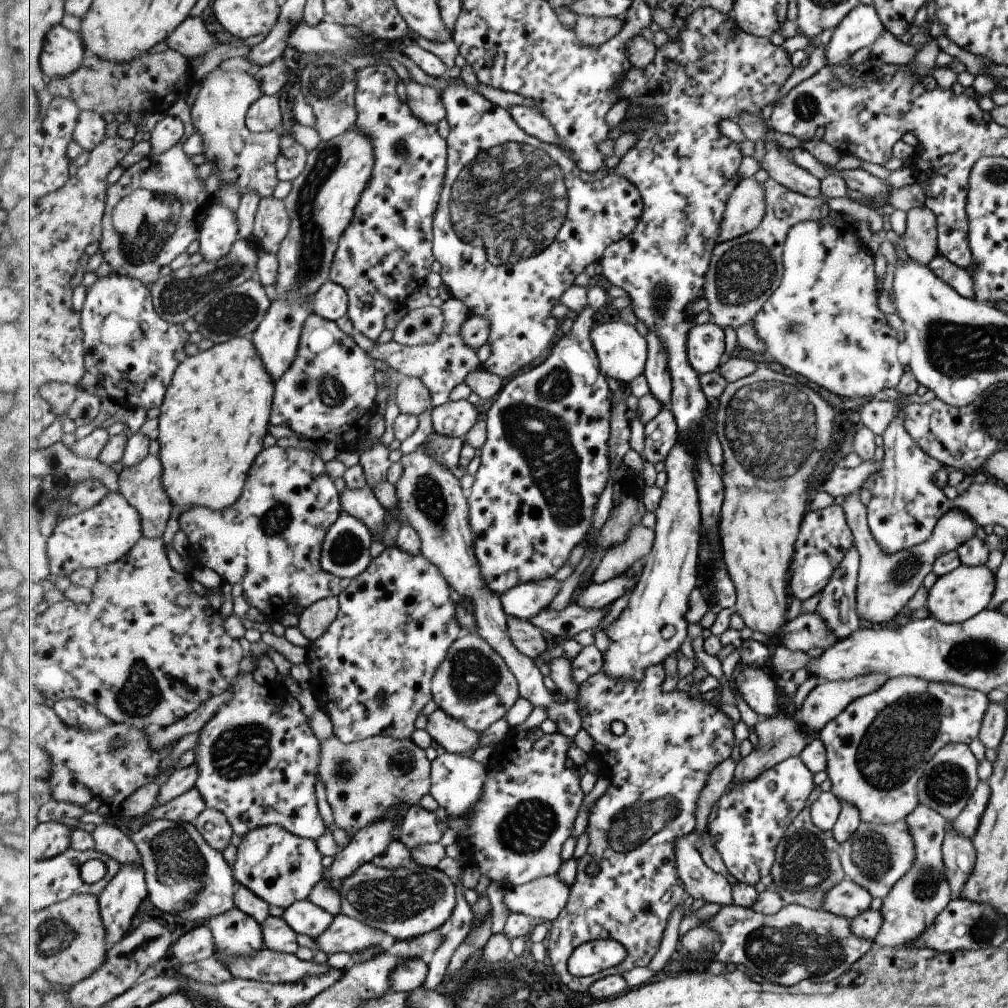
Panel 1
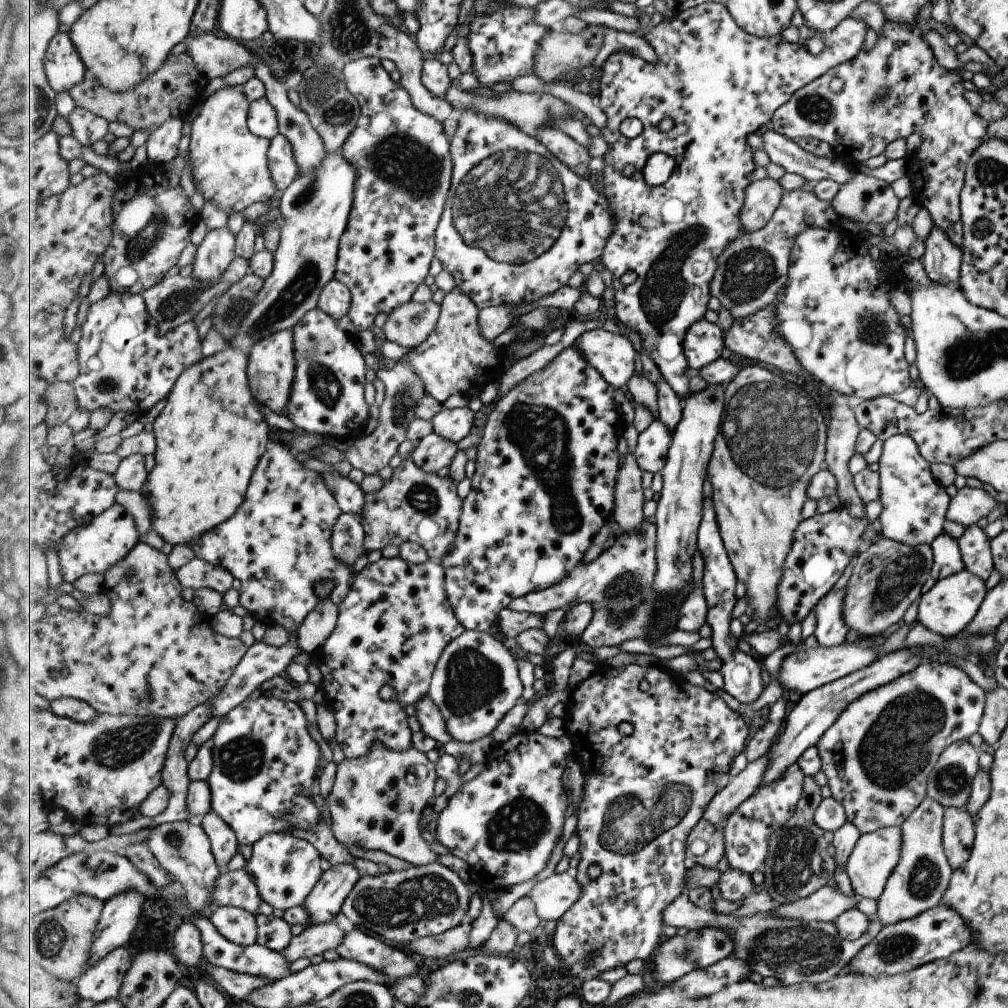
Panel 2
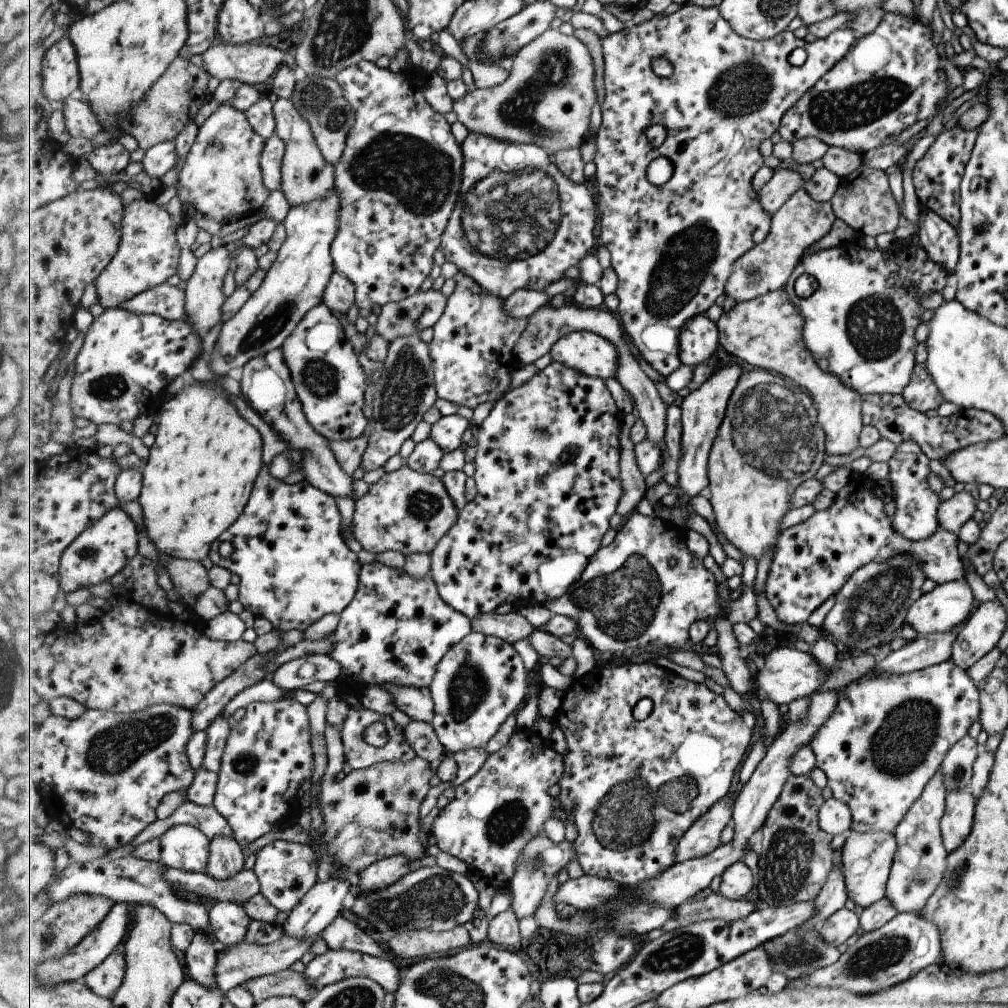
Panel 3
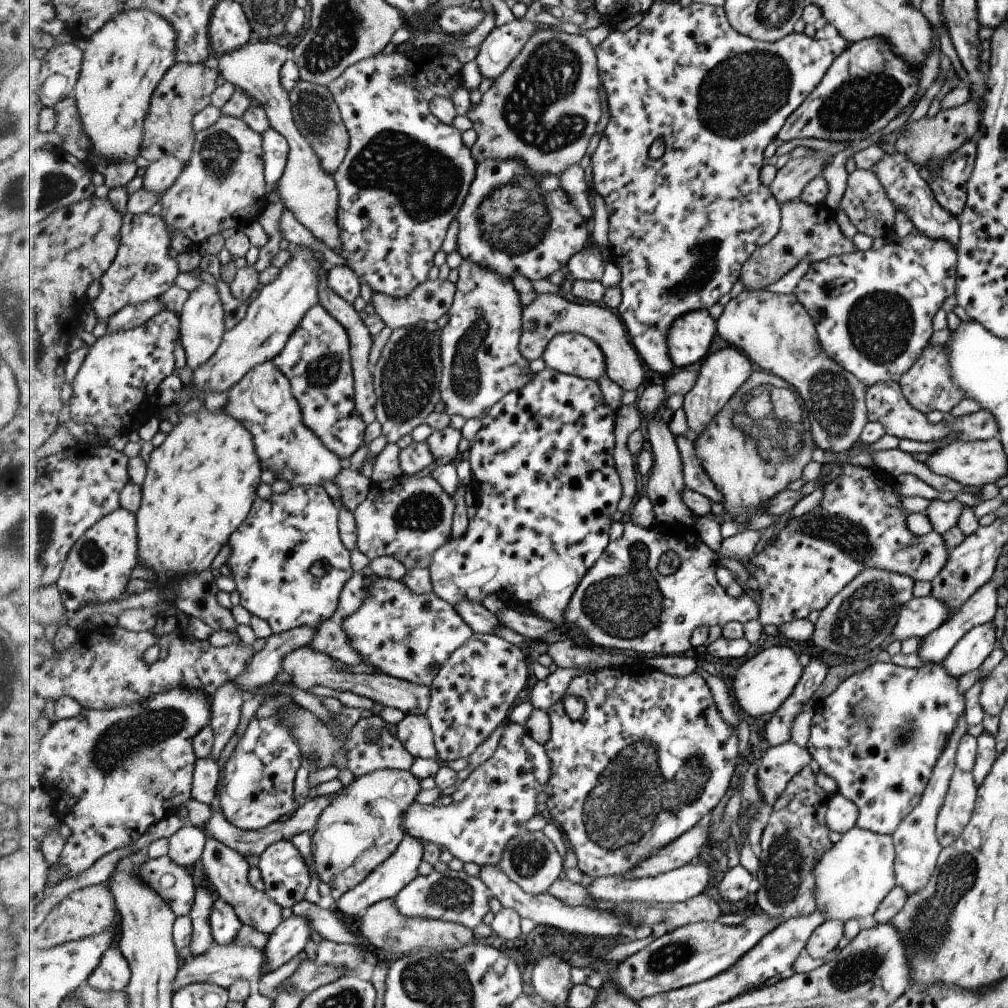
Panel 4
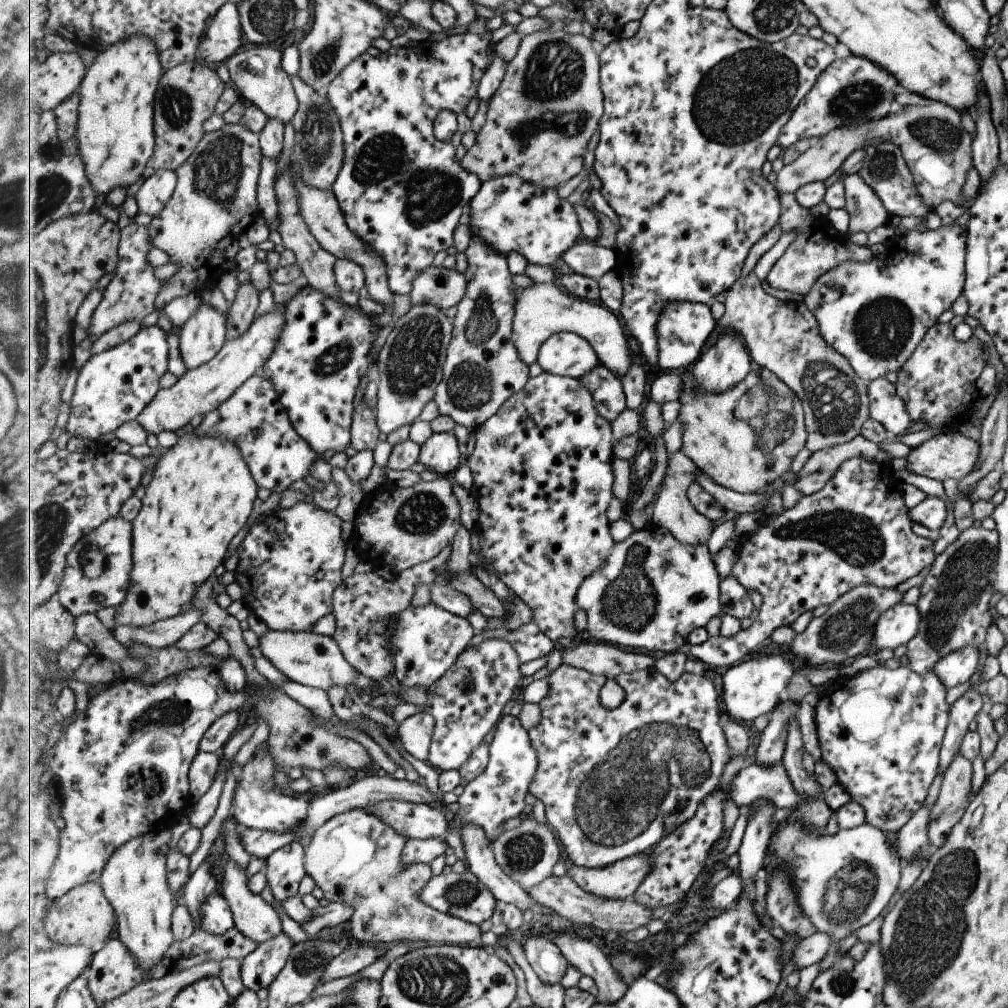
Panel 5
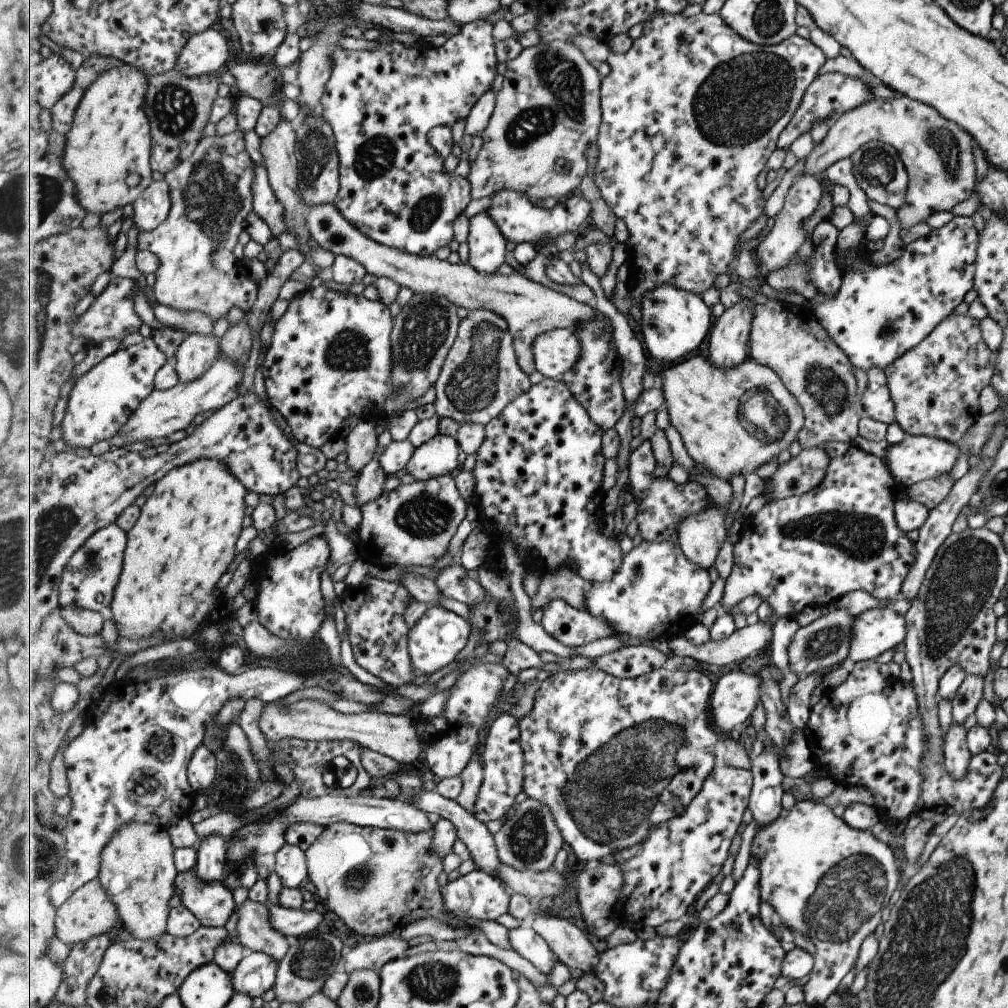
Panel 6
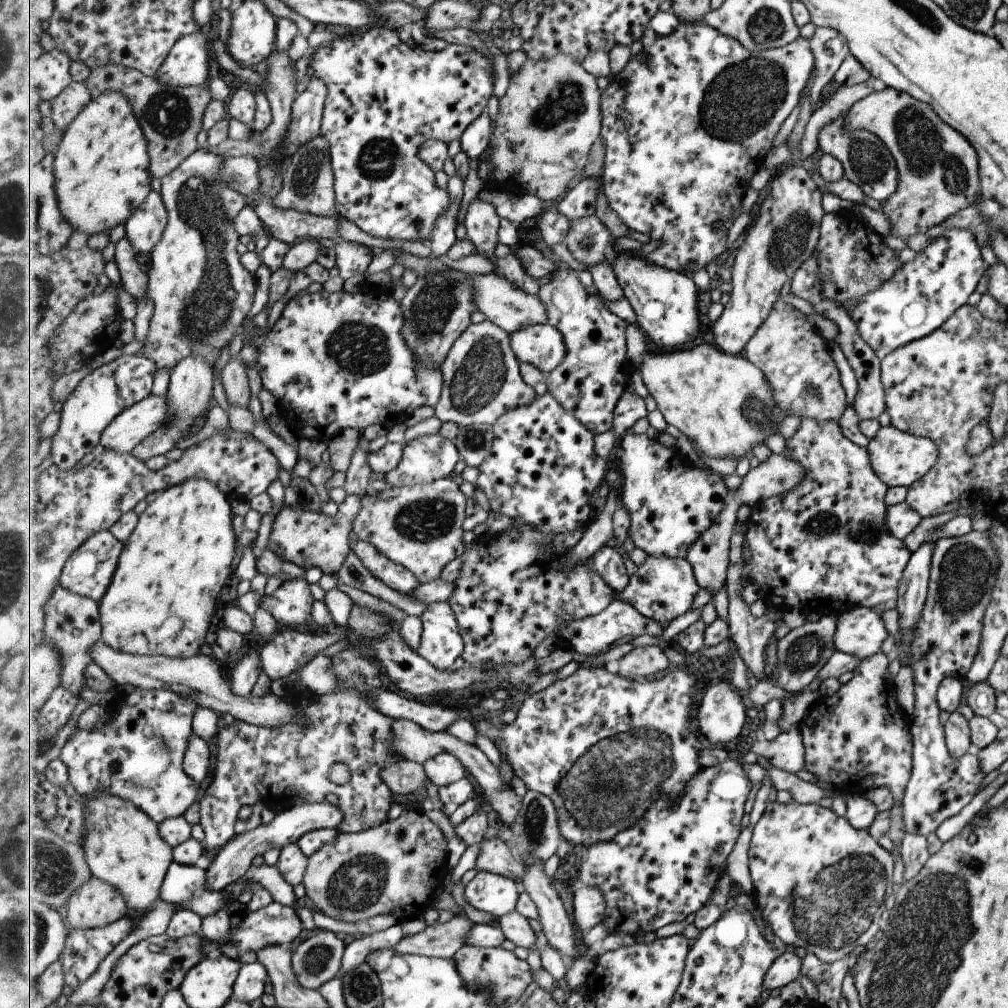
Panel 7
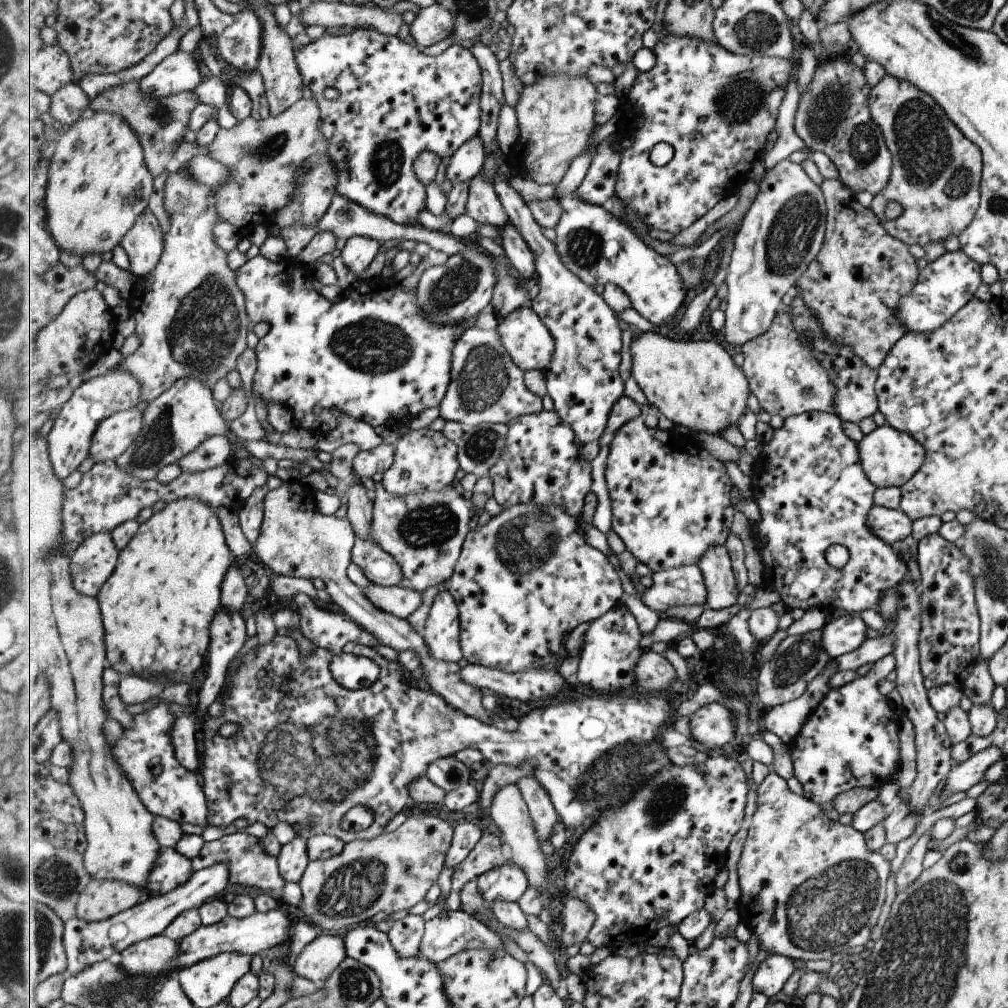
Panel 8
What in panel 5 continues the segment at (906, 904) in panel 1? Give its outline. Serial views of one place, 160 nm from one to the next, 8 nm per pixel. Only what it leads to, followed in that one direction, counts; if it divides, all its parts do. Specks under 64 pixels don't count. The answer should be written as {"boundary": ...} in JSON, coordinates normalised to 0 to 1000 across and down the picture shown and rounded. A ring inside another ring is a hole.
{"boundary":[[[965,681],[961,682],[945,698],[942,698],[939,718],[931,746],[931,762],[934,762],[935,768],[946,748],[950,746],[955,729],[960,725],[959,718],[967,714],[968,708],[975,702],[973,685]],[[914,800],[904,808],[904,812],[889,824],[890,827],[890,842],[888,845],[895,857],[896,854],[904,850],[918,850],[922,849],[926,843],[921,829],[920,818],[923,803]]]}

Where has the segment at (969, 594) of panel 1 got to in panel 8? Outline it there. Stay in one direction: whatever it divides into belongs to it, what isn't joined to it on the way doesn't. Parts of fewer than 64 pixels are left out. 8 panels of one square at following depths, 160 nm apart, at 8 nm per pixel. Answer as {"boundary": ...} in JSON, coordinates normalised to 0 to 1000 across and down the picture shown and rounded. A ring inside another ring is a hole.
{"boundary":[[[850,609],[835,610],[824,614],[813,623],[815,626],[814,643],[824,654],[848,645],[857,635],[858,624]]]}

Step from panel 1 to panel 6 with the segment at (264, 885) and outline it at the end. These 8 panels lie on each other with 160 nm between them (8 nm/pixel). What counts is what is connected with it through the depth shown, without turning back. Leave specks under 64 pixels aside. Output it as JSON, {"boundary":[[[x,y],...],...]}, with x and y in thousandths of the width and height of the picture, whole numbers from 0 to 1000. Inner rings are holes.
{"boundary":[[[285,836],[274,847],[273,861],[281,881],[297,881],[306,872],[304,845],[297,839]]]}

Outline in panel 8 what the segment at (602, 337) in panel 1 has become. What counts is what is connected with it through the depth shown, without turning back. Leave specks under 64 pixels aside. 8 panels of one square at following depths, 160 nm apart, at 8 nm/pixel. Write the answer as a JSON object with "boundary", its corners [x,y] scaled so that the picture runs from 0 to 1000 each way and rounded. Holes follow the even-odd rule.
{"boundary":[[[521,302],[496,316],[492,327],[497,332],[499,343],[515,365],[541,369],[546,363],[552,346],[551,334],[526,302]]]}

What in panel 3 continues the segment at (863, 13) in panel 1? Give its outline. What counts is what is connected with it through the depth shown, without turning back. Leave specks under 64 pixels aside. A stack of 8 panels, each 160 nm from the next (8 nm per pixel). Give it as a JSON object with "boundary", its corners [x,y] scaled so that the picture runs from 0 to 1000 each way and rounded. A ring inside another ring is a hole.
{"boundary":[[[695,5],[676,7],[665,15],[658,15],[657,13],[649,15],[647,19],[634,24],[629,24],[626,19],[621,25],[619,34],[617,31],[604,33],[597,39],[600,95],[596,105],[597,121],[590,136],[592,144],[588,159],[591,164],[590,177],[595,192],[592,201],[594,236],[605,250],[606,264],[613,272],[615,283],[611,291],[614,293],[615,303],[612,313],[620,331],[625,336],[631,350],[636,352],[642,360],[661,375],[666,373],[672,365],[676,365],[676,361],[678,361],[674,343],[677,323],[680,323],[685,315],[700,311],[709,302],[709,298],[713,294],[721,292],[720,282],[728,271],[728,264],[732,256],[735,256],[748,244],[756,241],[763,234],[766,227],[766,214],[757,206],[753,190],[747,188],[747,177],[755,169],[755,165],[759,165],[759,156],[754,150],[754,143],[759,138],[767,137],[771,131],[774,131],[776,117],[779,115],[781,108],[787,105],[789,100],[792,100],[797,95],[798,91],[803,90],[809,81],[814,79],[830,62],[835,60],[838,54],[842,52],[843,46],[848,42],[849,38],[843,28],[834,26],[819,37],[810,39],[805,43],[790,38],[785,31],[777,32],[758,41],[748,41],[734,35],[724,25],[724,22],[721,22],[713,7],[698,7]],[[791,47],[797,48],[800,52],[800,59],[795,67],[790,67],[781,63],[783,52]],[[656,57],[660,57],[668,63],[668,75],[664,77],[657,76],[649,71],[648,61]],[[648,123],[656,123],[662,129],[662,136],[653,147],[646,146],[644,137],[640,133],[642,127],[648,125]],[[656,156],[666,159],[669,172],[664,181],[652,185],[644,179],[642,168],[651,157]]]}

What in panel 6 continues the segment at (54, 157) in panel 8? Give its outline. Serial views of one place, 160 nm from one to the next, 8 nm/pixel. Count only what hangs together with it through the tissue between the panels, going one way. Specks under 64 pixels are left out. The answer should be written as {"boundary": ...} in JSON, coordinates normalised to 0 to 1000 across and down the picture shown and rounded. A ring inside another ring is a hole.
{"boundary":[[[123,63],[122,65],[102,71],[85,88],[82,100],[74,113],[72,126],[65,135],[63,162],[77,182],[78,200],[86,211],[102,214],[112,208],[124,206],[126,202],[133,204],[134,200],[138,199],[138,194],[153,181],[150,166],[153,138],[149,115],[145,109],[149,79],[149,74],[141,66]]]}

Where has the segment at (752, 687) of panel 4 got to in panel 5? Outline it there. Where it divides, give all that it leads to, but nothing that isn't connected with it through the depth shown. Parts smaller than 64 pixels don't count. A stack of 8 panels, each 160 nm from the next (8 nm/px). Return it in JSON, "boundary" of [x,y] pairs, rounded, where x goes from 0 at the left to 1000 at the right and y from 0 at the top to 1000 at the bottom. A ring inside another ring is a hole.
{"boundary":[[[763,650],[752,655],[743,654],[722,663],[716,672],[717,703],[733,716],[747,716],[755,708],[764,710],[780,692],[779,685],[786,668],[785,659],[775,650]]]}

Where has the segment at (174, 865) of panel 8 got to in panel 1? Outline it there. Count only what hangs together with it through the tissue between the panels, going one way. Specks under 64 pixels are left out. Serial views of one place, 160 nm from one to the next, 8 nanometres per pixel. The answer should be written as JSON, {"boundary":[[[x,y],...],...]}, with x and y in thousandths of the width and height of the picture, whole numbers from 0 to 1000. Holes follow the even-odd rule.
{"boundary":[[[237,900],[215,908],[206,916],[214,937],[213,950],[248,949],[263,940],[260,916]]]}

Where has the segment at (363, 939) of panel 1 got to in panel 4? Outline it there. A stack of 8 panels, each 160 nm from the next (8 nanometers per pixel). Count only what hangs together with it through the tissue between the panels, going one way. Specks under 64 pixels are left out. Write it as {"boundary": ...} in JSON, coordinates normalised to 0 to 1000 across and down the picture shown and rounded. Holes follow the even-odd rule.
{"boundary":[[[215,935],[200,947],[186,948],[182,960],[177,962],[176,973],[173,974],[173,984],[193,975],[213,975],[221,980],[227,980],[233,973],[245,971],[248,975],[257,972],[262,963],[260,956],[263,950],[261,941],[240,939],[237,937],[217,938]]]}

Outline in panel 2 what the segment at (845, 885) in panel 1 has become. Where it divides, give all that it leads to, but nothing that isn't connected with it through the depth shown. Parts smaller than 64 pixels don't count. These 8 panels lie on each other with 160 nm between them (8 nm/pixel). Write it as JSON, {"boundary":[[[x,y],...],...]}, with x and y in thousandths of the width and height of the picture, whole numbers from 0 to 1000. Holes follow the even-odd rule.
{"boundary":[[[817,879],[803,890],[772,898],[767,907],[776,912],[822,916],[837,903],[848,900],[851,892],[836,888],[830,879]]]}

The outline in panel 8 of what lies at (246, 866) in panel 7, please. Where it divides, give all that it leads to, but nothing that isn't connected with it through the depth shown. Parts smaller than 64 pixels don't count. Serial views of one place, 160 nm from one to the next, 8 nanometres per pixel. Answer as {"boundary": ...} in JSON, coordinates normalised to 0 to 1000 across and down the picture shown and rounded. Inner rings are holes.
{"boundary":[[[217,856],[210,860],[195,864],[180,879],[167,886],[148,890],[132,901],[123,903],[113,910],[96,915],[86,915],[77,909],[65,910],[63,923],[63,938],[67,948],[67,967],[74,968],[86,962],[92,956],[106,951],[117,951],[120,945],[135,935],[163,927],[163,923],[182,904],[198,902],[213,891],[218,891],[219,885],[228,877],[228,860],[224,856]]]}

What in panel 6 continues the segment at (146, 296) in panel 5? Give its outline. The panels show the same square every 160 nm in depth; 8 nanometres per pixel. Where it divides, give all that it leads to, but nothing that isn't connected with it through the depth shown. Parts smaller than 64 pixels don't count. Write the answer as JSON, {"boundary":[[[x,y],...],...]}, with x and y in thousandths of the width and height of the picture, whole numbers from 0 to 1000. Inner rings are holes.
{"boundary":[[[115,275],[106,284],[102,292],[78,314],[74,315],[73,334],[87,335],[89,339],[102,340],[104,335],[122,336],[128,331],[138,329],[142,317],[134,307],[134,294],[136,294],[136,279],[130,276]]]}

